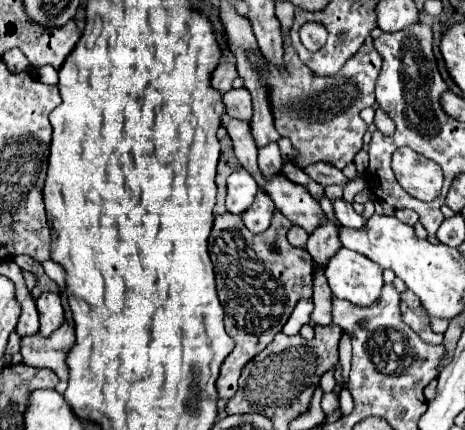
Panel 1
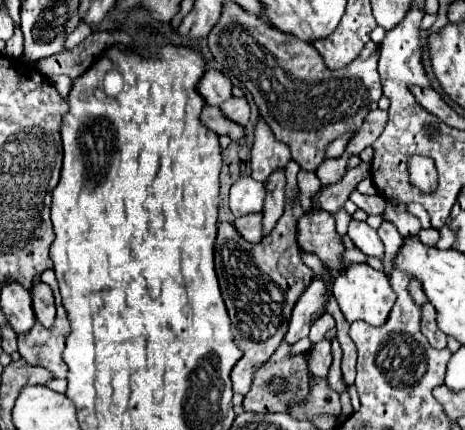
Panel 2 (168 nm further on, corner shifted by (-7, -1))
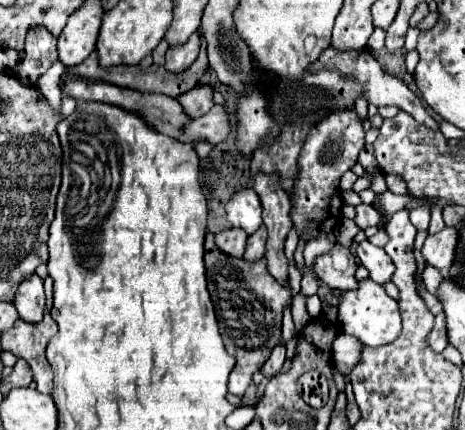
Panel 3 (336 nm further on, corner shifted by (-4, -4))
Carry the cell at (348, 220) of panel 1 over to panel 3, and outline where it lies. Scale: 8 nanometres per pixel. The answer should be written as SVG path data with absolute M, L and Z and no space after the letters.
M364 240L356 248L356 256L358 256L360 264L370 272L370 278L374 282L384 286L386 282L392 280L392 274L394 274L396 268L394 268L390 256L382 248L378 248L378 246L370 244L368 240Z

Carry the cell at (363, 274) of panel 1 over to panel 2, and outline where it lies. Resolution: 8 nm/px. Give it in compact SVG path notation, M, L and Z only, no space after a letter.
M347 263L339 275L333 279L333 295L347 319L347 323L353 323L357 319L369 323L369 325L381 325L393 303L395 303L395 293L389 285L389 277L383 271L377 271L369 267L367 263Z

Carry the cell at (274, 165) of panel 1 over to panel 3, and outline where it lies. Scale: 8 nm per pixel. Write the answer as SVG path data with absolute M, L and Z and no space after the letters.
M264 228L256 230L256 232L248 238L248 242L246 242L244 260L248 260L248 262L256 262L256 260L260 260L260 258L264 256L264 240L266 240L266 232L264 232Z

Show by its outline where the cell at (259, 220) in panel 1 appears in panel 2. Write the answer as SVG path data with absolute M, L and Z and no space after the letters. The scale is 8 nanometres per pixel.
M251 213L245 217L239 217L233 221L237 231L251 243L257 243L263 239L263 213Z

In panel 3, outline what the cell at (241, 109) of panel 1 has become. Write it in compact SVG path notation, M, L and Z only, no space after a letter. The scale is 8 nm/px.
M214 106L208 114L196 118L196 120L190 120L184 126L178 142L196 144L200 140L200 142L210 142L216 146L222 140L226 140L228 134L230 134L230 118L228 118L224 106Z

